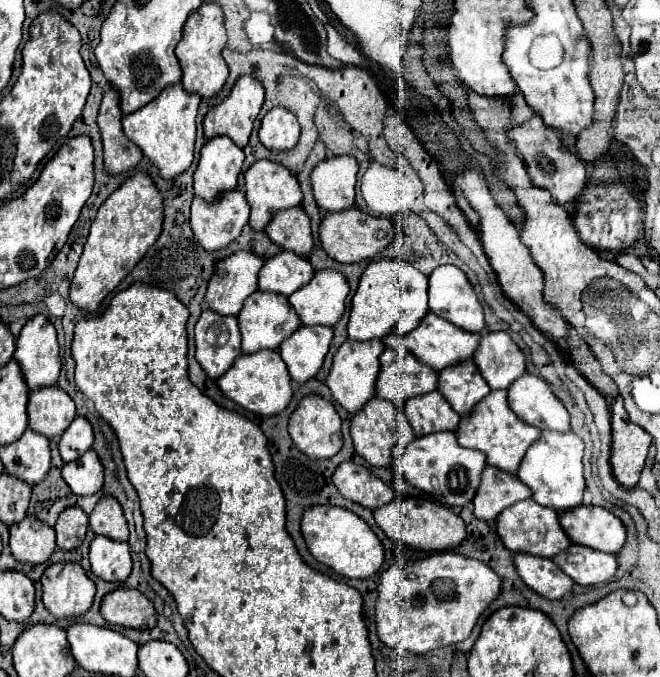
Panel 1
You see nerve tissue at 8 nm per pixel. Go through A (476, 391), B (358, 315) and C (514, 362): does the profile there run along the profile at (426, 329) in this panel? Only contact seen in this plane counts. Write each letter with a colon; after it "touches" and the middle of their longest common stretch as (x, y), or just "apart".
A: touches (453, 363)
B: touches (406, 332)
C: touches (476, 346)

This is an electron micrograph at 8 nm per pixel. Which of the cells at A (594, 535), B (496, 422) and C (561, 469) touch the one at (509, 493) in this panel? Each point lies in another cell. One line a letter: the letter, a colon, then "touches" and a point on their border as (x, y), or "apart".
A: apart
B: touches (501, 469)
C: touches (525, 484)

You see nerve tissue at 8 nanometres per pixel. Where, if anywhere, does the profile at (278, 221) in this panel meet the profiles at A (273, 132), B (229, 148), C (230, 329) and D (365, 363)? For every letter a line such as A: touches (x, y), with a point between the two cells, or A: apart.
A: apart
B: apart
C: apart
D: apart

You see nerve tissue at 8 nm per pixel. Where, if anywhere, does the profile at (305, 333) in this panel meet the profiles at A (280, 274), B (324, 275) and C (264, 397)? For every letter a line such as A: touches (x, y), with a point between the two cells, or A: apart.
A: apart
B: touches (317, 324)
C: touches (285, 366)

